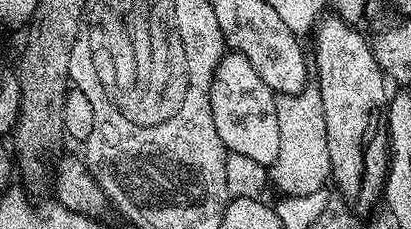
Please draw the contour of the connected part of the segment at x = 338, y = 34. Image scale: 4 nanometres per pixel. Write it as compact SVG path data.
M328 16L321 19L320 25L317 27L314 38L314 54L312 50L312 60L316 62L318 68L318 79L316 85L318 87L318 95L324 104L324 128L328 132L328 156L330 157L330 173L332 175L333 185L338 185L337 193L350 203L351 207L358 212L366 212L362 210L370 210L374 205L379 205L380 199L383 197L386 188L386 173L390 167L390 137L388 136L388 124L386 123L386 108L390 105L391 95L386 94L386 86L388 87L388 79L380 68L380 64L376 64L376 56L372 52L367 35L358 31L357 25L351 24L345 18L337 16Z

